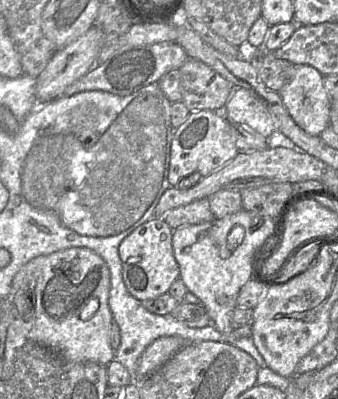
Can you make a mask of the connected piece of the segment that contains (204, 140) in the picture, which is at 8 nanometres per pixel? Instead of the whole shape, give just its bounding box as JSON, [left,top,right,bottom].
[168,111,238,187]

